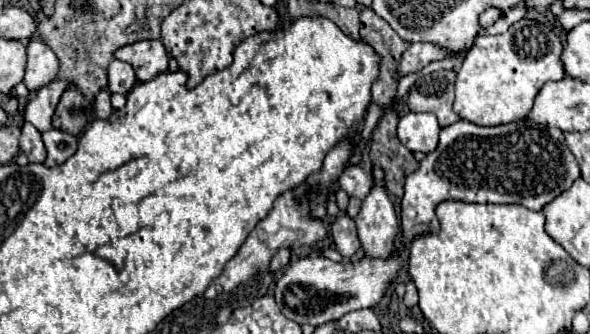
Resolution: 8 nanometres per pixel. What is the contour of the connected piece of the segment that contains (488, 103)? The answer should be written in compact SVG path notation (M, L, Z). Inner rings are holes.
M521 19L501 35L479 35L457 71L455 113L475 125L503 125L525 119L539 89L547 81L565 77L561 51L559 37L531 19Z

